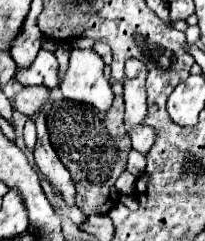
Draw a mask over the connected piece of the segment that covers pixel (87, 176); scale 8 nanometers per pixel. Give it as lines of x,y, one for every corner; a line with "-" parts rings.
114,98
114,104
108,112
96,112
90,106
58,100
52,102
48,112
48,132
50,142
68,168
76,182
76,206
86,214
108,214
118,202
120,192
112,186
122,170
126,170
126,160
132,150
130,138
124,130
124,100

